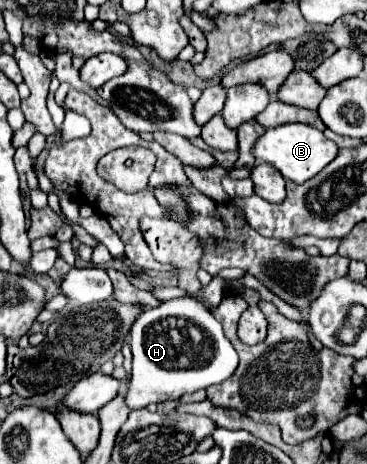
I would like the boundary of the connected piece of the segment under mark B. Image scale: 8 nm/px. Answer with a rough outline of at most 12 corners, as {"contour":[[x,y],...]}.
{"contour":[[307,124],[267,130],[253,150],[291,182],[307,182],[339,148]]}

